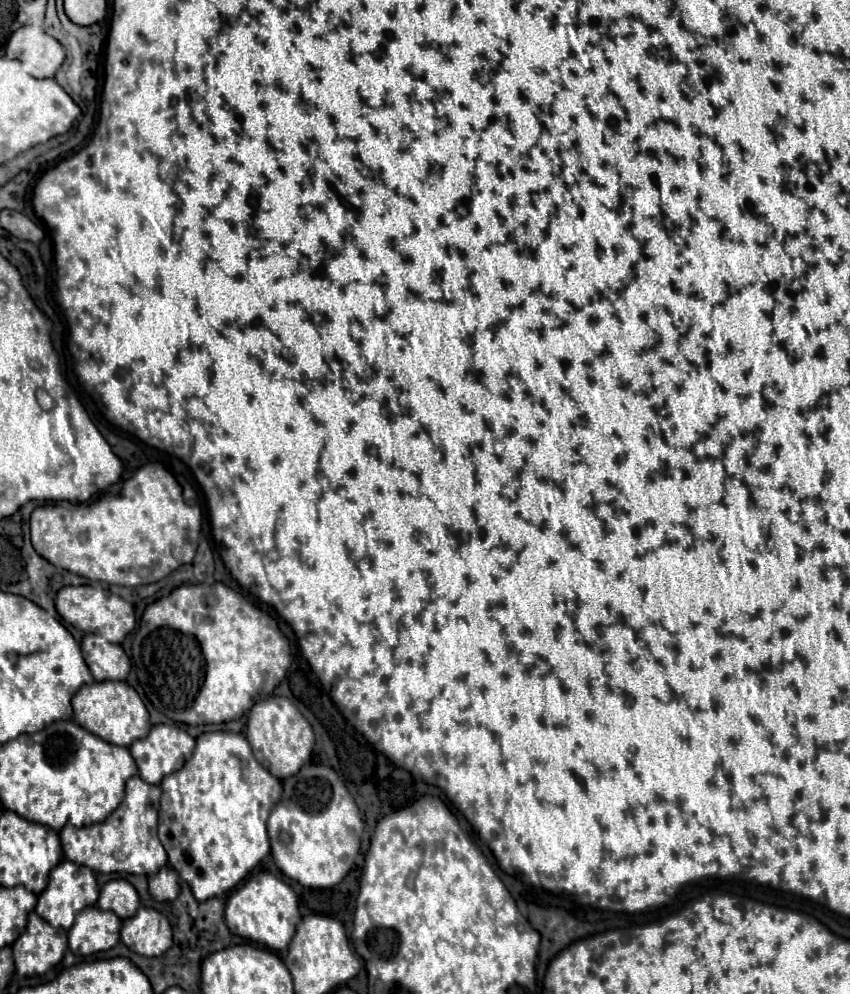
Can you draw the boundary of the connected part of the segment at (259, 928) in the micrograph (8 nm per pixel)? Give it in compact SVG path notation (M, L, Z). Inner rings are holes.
M256 873L244 881L228 899L225 906L225 921L228 929L244 939L260 943L268 949L282 951L288 947L292 933L301 920L299 899L282 879L274 877L272 873Z

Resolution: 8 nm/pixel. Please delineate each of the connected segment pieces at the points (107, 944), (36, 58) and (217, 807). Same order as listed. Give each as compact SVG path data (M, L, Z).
M88 907L76 917L76 923L68 931L69 949L82 957L108 951L120 941L120 927L122 919L114 913Z
M26 25L12 33L6 45L6 57L22 61L32 77L48 79L64 63L64 47L42 27Z
M216 731L200 735L192 757L180 771L166 777L160 787L162 799L158 811L158 839L168 853L168 863L174 871L178 871L180 879L190 885L196 901L208 901L228 893L270 853L266 821L272 807L282 797L282 783L256 761L242 733Z

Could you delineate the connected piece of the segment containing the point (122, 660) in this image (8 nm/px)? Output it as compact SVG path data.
M100 635L84 637L82 655L96 681L124 681L130 671L130 661L124 649L108 643Z

